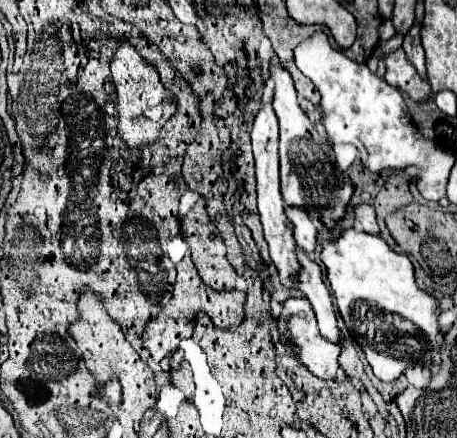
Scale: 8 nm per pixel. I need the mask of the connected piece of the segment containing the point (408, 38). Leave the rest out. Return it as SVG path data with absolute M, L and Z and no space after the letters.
M414 22L414 26L404 36L402 48L406 50L406 56L410 58L410 62L414 62L418 74L422 74L422 78L426 78L426 74L424 74L424 70L426 70L424 68L424 48L422 48L422 42L420 42L420 28L422 28L422 22Z

